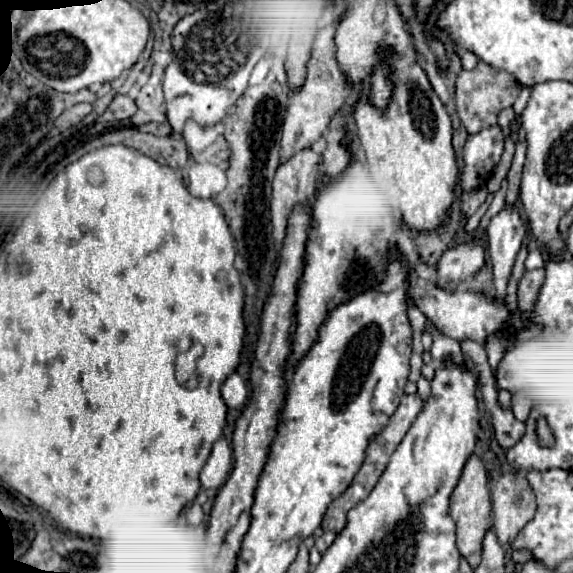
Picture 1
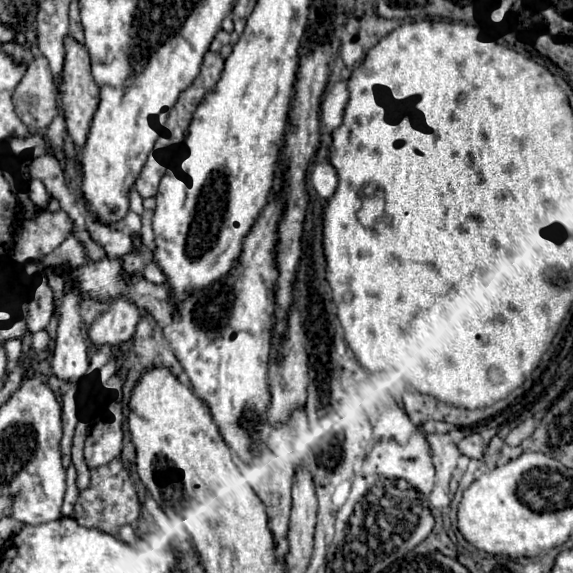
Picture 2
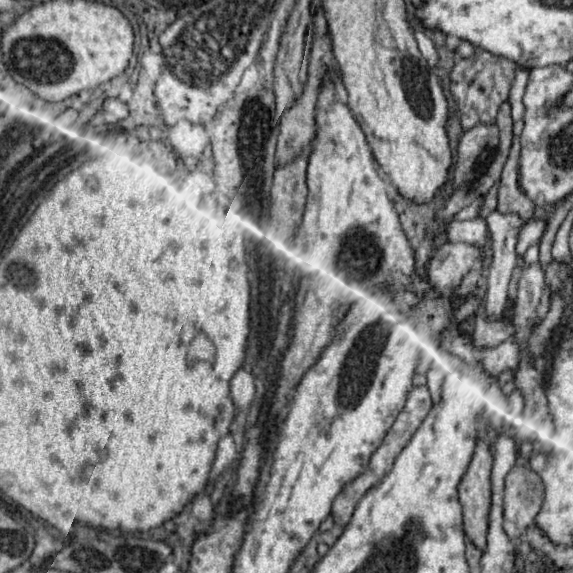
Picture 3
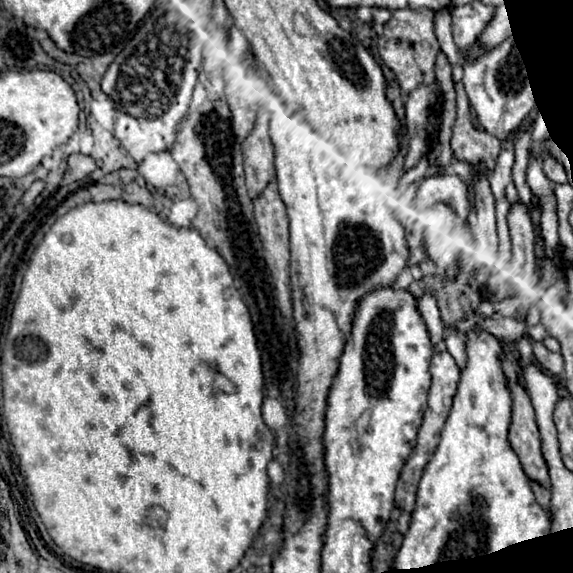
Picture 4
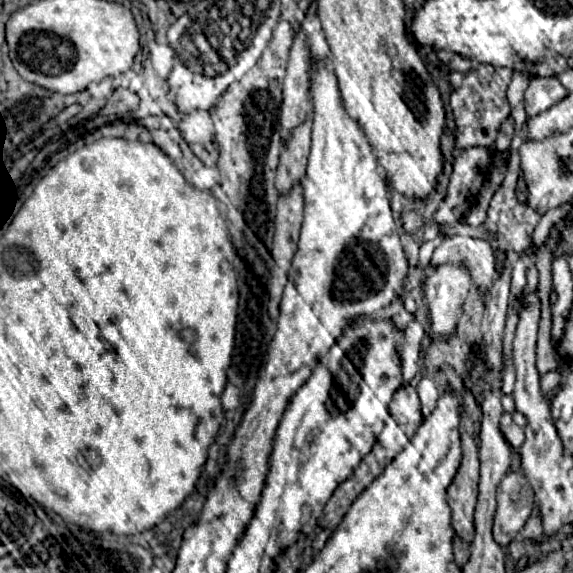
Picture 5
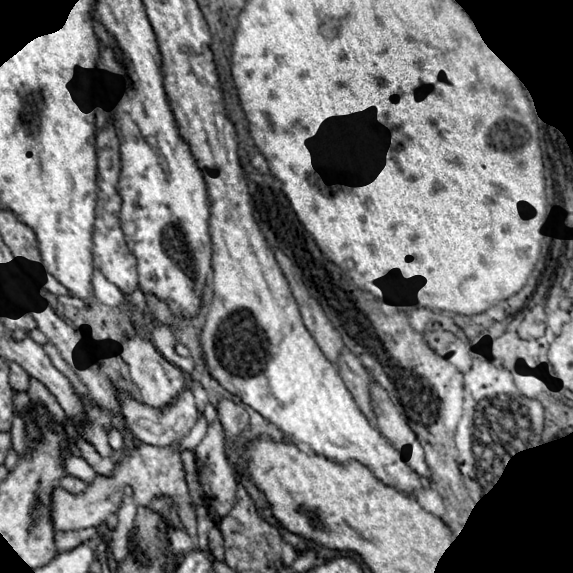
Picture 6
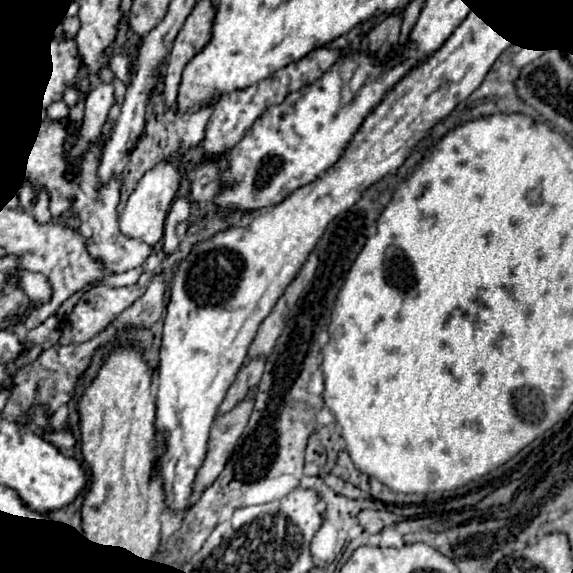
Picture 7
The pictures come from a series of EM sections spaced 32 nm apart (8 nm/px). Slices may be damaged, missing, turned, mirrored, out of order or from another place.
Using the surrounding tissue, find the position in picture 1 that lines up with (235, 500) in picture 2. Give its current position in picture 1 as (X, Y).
(363, 74)

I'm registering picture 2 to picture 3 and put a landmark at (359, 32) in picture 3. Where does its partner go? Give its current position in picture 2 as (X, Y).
(243, 531)

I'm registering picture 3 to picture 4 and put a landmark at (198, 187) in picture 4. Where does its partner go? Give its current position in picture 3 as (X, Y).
(220, 165)

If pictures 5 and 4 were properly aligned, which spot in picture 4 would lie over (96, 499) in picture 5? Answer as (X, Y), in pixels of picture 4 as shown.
(175, 552)

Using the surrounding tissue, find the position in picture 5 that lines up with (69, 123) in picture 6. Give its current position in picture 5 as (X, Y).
(349, 551)

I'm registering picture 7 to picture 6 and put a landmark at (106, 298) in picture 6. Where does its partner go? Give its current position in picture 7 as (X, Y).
(187, 135)

